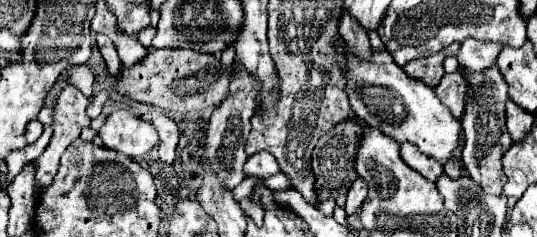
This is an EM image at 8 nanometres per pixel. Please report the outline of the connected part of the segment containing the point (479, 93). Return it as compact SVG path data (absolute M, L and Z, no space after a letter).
M491 67L491 69L481 71L481 73L473 73L467 69L461 69L461 71L465 71L465 77L471 85L465 115L461 119L465 139L467 139L465 149L463 149L465 175L475 179L485 193L501 195L501 189L505 185L505 173L501 169L501 157L509 149L509 145L513 143L507 129L505 129L507 85L505 85L505 79L501 77L497 67Z

